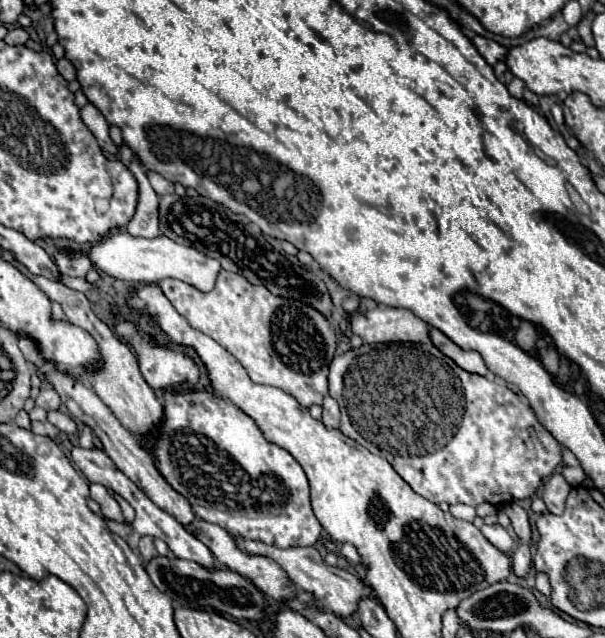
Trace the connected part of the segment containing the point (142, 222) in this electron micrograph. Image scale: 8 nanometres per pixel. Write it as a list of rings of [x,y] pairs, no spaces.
[[[138,162],[130,164],[130,172],[140,184],[140,198],[138,198],[138,208],[134,218],[128,222],[126,230],[130,236],[138,238],[154,238],[158,236],[158,194],[152,190],[146,172]]]

